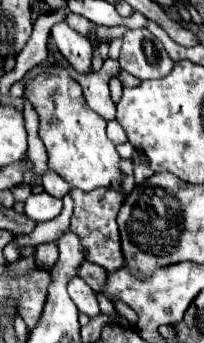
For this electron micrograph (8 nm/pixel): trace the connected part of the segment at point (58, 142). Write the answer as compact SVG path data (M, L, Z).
M52 66L28 80L24 86L24 98L38 114L38 136L46 146L48 168L52 172L64 178L72 188L84 192L92 192L98 186L110 186L112 180L124 178L118 170L122 158L106 136L106 120L86 104L80 84L68 74L68 70Z

